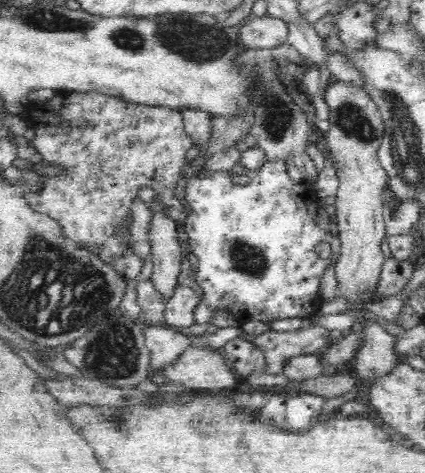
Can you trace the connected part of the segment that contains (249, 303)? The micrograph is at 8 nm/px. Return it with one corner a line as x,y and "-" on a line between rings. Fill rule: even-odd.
268,160
267,162
265,162
265,164
263,164
263,168
259,168
259,170
245,170
245,168
243,168
243,165
240,162
238,162
233,165
231,172
219,170
219,171
211,172
211,174
203,174
203,176
199,176
199,173
197,173
196,175
189,178
189,180
184,180
181,186
182,199
185,203
188,204
188,207
190,208
189,218
185,220
184,229
186,230
186,233
188,234
188,242
191,248
190,251
193,252
193,254
199,260
198,267
196,268
196,282
201,287
201,289
203,289
202,304
209,306
209,308
211,308
211,311
215,313
219,313
219,312
225,313
225,315
235,319
235,321
237,321
239,326
245,324
246,322
251,322
251,320
253,321
257,320
259,322
263,322
263,324
265,325
271,325
271,323
275,322
275,320
285,320
285,318
286,319
296,318
296,317
311,318
311,316
313,316
316,313
313,302
319,299
318,292
321,286
321,278
323,276
323,273
325,272
325,268
329,268
329,266
331,266
331,264
335,262
333,258
331,258
331,260
320,259
318,253
315,251
316,246
320,246
325,243
326,230
323,230
323,228
319,228
319,226
317,225
317,211
319,210
320,206
317,204
318,198
315,194
314,187
308,186
306,183
303,183
303,182
301,183
293,182
293,180
291,180
291,177
287,174
286,163
287,163
286,161
282,161
282,160
276,160
273,162
-
235,176
243,176
243,177
249,178
249,184
235,184

